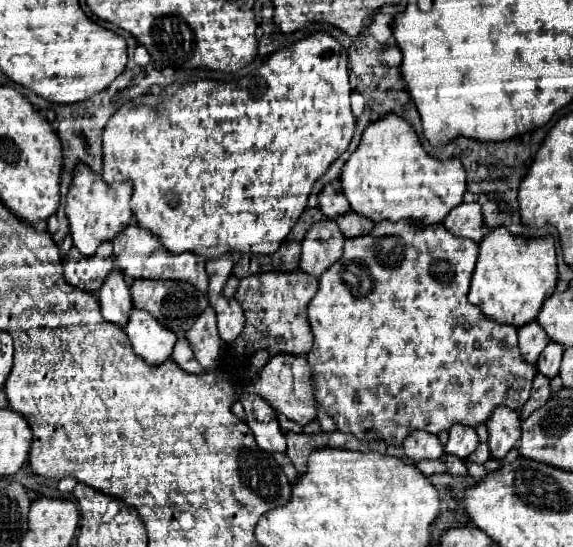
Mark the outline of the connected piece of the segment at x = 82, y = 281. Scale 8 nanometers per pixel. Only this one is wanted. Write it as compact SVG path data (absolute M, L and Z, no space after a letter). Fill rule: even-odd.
M105 242L99 246L95 256L81 256L81 260L75 260L73 256L63 258L63 270L65 280L71 286L97 292L113 268L113 244Z

